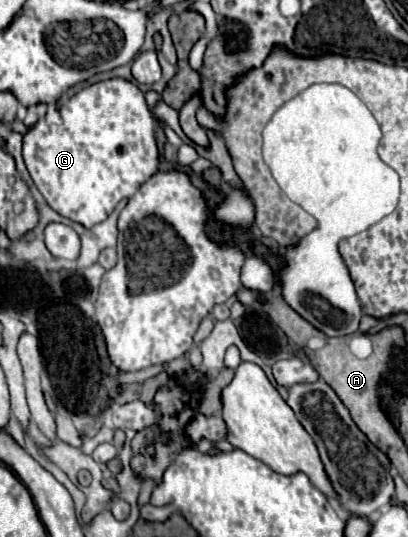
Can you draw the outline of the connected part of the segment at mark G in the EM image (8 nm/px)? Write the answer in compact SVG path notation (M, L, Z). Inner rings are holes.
M112 77L112 79L106 79L106 81L98 81L94 85L88 85L82 91L78 91L74 97L70 97L66 101L66 105L62 105L60 109L50 109L44 117L38 119L38 123L34 127L30 127L26 131L26 135L24 135L24 151L22 153L24 153L24 161L28 163L30 177L32 177L34 185L36 185L36 189L44 195L46 203L56 213L60 213L60 215L64 215L64 217L68 217L68 219L84 225L84 227L94 227L96 223L104 221L122 199L132 197L138 191L138 187L142 183L146 183L160 167L160 151L158 151L158 143L156 143L156 133L154 133L154 117L152 117L146 101L144 101L144 93L132 81L126 81L126 79L120 79L120 77Z

